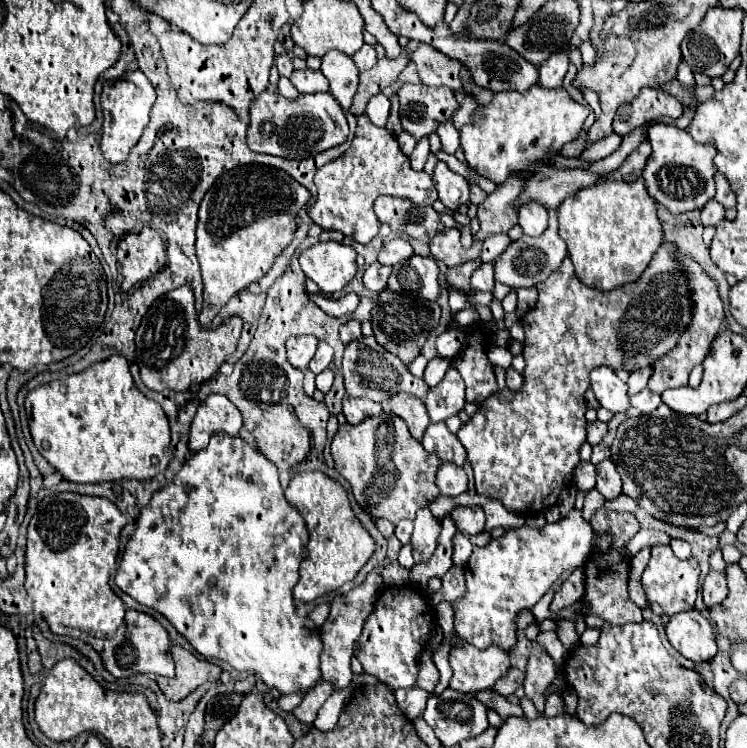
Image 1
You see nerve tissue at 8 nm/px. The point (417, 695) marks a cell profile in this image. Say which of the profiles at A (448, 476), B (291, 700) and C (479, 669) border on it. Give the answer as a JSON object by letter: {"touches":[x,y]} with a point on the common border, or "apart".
{"A":"apart","B":"apart","C":"apart"}

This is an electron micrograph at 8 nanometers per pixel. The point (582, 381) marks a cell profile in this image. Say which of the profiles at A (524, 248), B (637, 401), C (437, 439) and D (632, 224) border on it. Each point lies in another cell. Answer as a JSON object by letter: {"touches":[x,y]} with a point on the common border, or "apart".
{"A":{"touches":[553,271]},"B":"apart","C":{"touches":[462,446]},"D":{"touches":[613,287]}}

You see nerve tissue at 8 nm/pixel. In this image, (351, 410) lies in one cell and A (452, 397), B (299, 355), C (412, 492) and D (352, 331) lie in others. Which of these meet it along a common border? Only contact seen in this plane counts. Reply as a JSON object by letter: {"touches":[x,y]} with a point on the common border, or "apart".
{"A":"apart","B":"apart","C":{"touches":[364,419]},"D":"apart"}

